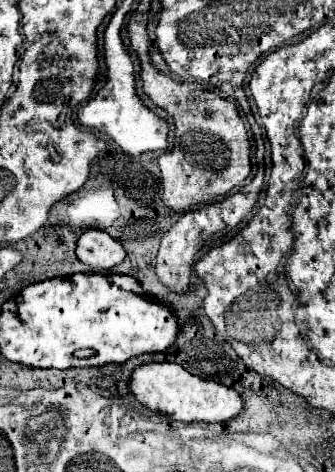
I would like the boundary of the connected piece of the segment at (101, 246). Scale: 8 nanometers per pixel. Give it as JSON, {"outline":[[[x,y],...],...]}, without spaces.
{"outline":[[[86,229],[76,243],[76,257],[94,271],[106,271],[122,263],[126,253],[118,241],[98,229]]]}

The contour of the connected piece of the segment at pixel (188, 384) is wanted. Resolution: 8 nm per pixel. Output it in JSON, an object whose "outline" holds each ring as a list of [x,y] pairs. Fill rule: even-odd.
{"outline":[[[168,361],[146,363],[136,367],[130,375],[128,389],[144,407],[186,423],[196,423],[196,421],[224,423],[242,411],[242,399],[234,389],[220,385],[216,381],[200,379],[188,373],[184,367]]]}

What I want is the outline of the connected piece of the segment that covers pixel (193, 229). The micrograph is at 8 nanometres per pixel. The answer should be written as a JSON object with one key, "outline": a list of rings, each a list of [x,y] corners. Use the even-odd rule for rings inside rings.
{"outline":[[[255,136],[256,141],[256,159],[257,172],[255,173],[251,184],[248,184],[240,193],[234,193],[234,195],[228,195],[224,201],[220,203],[214,203],[214,205],[206,205],[202,209],[196,209],[196,211],[188,211],[184,213],[176,225],[172,225],[172,229],[162,237],[162,243],[160,243],[160,249],[158,249],[158,255],[156,255],[156,275],[158,279],[162,281],[162,285],[174,289],[176,293],[184,293],[186,287],[188,287],[188,281],[190,281],[190,273],[192,273],[192,265],[196,261],[194,255],[198,255],[200,249],[206,247],[206,243],[214,241],[216,237],[228,233],[228,229],[232,231],[248,213],[250,209],[254,207],[259,192],[262,190],[264,184],[264,144],[263,141]]]}

